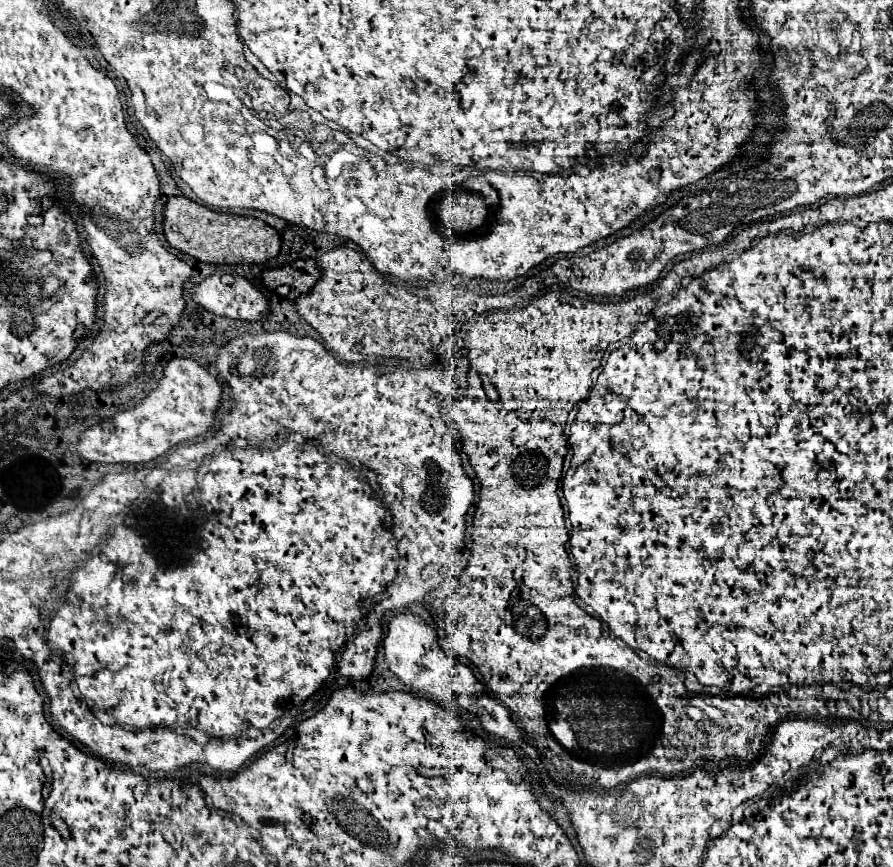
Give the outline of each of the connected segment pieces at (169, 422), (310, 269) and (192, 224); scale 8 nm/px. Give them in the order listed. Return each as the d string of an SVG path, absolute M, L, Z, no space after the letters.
M172 359L164 367L164 377L160 379L158 389L154 389L138 407L116 413L110 419L112 421L110 429L104 427L106 423L102 423L102 425L96 425L96 427L84 431L84 435L78 441L78 453L84 459L94 461L94 463L146 463L146 461L152 461L152 459L164 455L174 445L190 441L198 435L204 435L214 425L214 413L220 407L220 397L222 397L222 387L220 387L216 375L212 375L208 369L204 369L194 359Z
M298 259L286 267L268 269L262 273L262 281L268 289L276 289L280 285L290 285L292 299L310 293L318 279L320 279L320 269L314 259Z
M172 197L164 211L164 235L168 243L182 253L196 257L202 263L220 265L252 265L274 259L280 253L282 239L276 229L254 217L242 217L232 213L218 213L204 205L190 201L188 197Z

